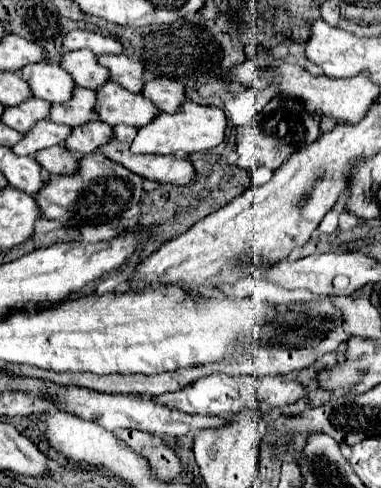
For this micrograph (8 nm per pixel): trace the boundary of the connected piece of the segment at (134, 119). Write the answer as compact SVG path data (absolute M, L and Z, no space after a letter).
M108 81L100 91L98 91L98 105L96 105L98 119L102 119L108 125L134 125L134 127L144 127L154 119L154 115L160 113L156 105L152 105L150 99L144 95L126 91L114 81Z

